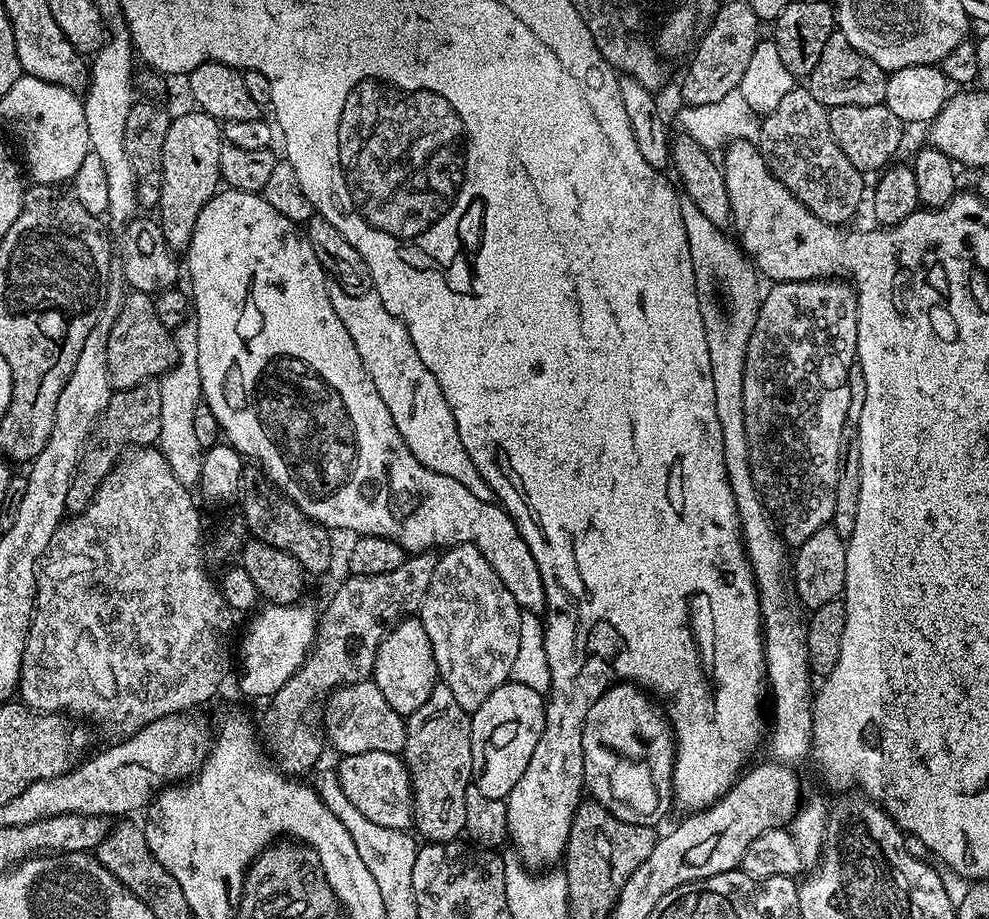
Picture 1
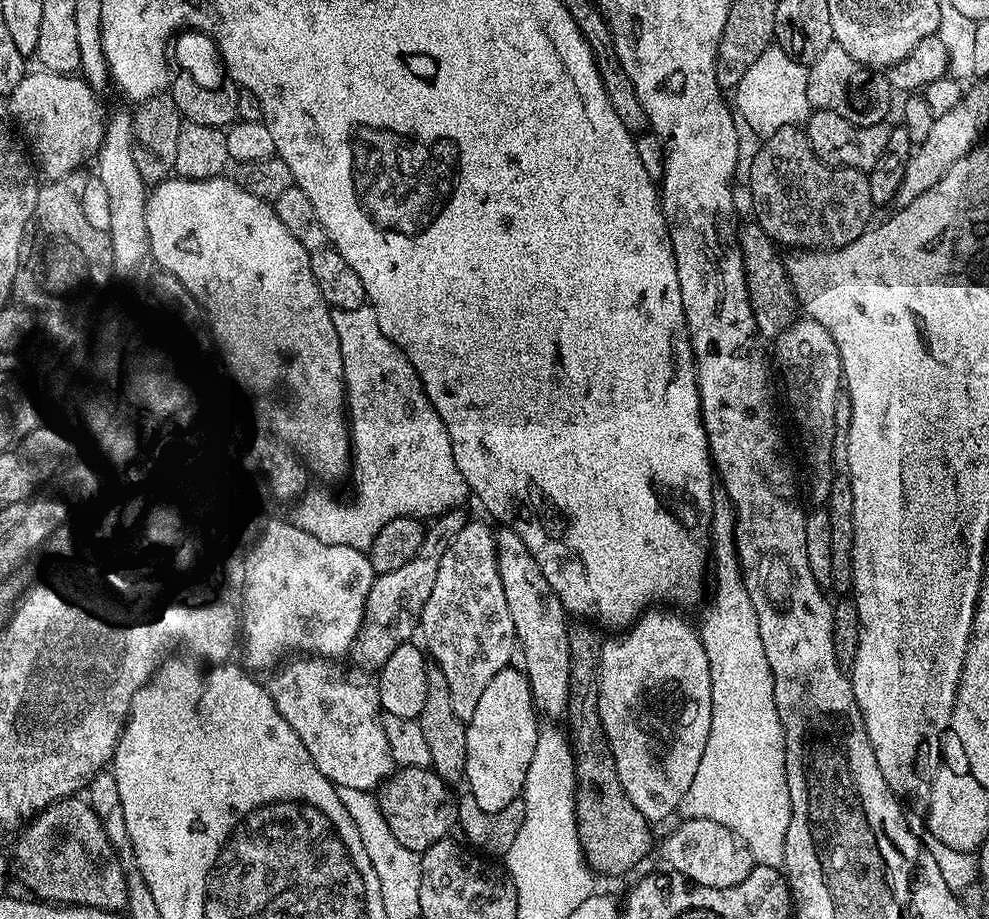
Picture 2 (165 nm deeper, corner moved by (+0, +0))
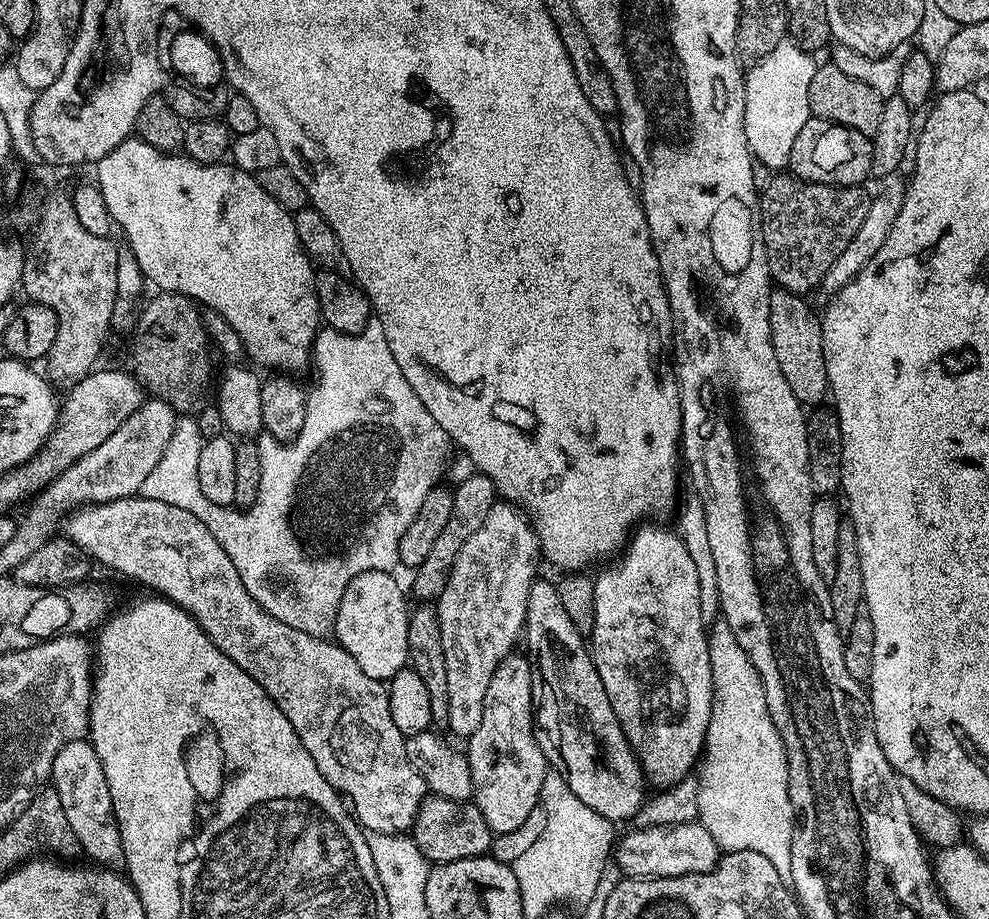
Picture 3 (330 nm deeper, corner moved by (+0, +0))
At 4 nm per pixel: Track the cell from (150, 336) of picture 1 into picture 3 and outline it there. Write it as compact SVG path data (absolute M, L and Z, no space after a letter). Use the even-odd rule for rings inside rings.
M163 290L155 294L149 304L147 301L139 309L130 332L130 371L149 397L168 403L177 414L195 414L210 403L208 375L214 368L208 363L208 329L204 327L201 309L189 296Z

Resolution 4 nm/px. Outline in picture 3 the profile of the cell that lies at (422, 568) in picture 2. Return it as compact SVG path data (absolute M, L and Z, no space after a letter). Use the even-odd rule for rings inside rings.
M471 474L460 485L455 485L452 493L452 509L450 510L450 522L446 522L446 530L438 534L438 542L434 542L434 547L430 549L430 555L426 557L426 562L422 562L414 570L416 576L412 580L412 592L417 596L417 601L432 602L446 590L446 582L450 578L450 570L456 561L456 552L462 550L466 538L482 522L486 522L486 514L490 514L490 506L497 503L498 493L494 482L489 476Z

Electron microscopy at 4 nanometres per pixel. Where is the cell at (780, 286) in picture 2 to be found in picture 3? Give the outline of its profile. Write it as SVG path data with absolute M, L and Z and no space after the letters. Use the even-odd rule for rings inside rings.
M779 286L773 287L768 296L770 302L770 342L774 342L774 358L782 366L782 375L790 382L794 398L801 406L820 406L829 395L826 362L822 350L821 317L814 309L808 308L803 295L788 292Z

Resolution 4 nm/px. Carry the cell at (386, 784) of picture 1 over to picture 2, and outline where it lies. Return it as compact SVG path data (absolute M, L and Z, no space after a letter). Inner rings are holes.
M400 768L380 785L378 799L382 818L390 830L399 835L406 850L422 854L434 842L445 839L454 828L454 796L448 793L449 785L431 768Z

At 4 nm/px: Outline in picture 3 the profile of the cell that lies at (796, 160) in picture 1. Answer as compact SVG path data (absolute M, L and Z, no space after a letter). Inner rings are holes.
M776 174L772 181L769 182L768 185L763 185L762 195L760 196L760 223L764 229L764 245L766 246L766 254L768 255L768 269L772 272L772 279L775 281L777 285L781 288L785 288L788 292L795 292L797 294L808 294L808 291L811 288L819 289L821 285L824 283L824 275L828 273L830 270L830 266L834 266L834 262L838 258L838 254L842 254L842 250L846 250L846 245L849 244L850 238L854 238L854 234L858 234L858 230L862 227L862 222L866 222L866 210L870 210L870 196L869 193L864 193L865 190L860 186L853 186L851 188L838 188L835 184L815 184L814 182L810 182L809 180L800 180L798 177L791 174Z

